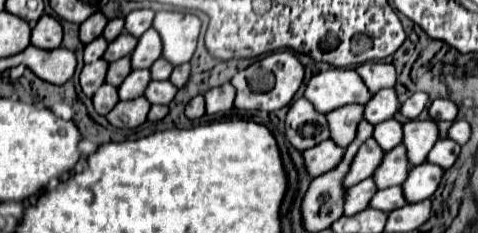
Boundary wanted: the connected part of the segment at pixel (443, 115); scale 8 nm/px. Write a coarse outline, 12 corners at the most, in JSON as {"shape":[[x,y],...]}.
{"shape":[[433,99],[427,113],[433,121],[453,121],[457,105]]}

